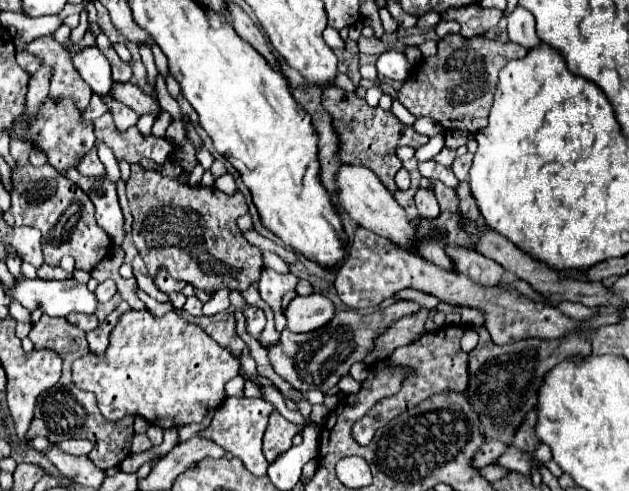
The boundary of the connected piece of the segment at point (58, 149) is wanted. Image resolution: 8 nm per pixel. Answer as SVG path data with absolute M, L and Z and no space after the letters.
M50 96L44 100L42 110L26 118L26 128L22 132L22 138L32 140L34 148L44 152L48 164L58 172L64 172L66 168L76 168L78 160L82 160L82 156L86 156L86 152L96 142L92 122L82 120L82 110L74 108L74 100L50 100Z

